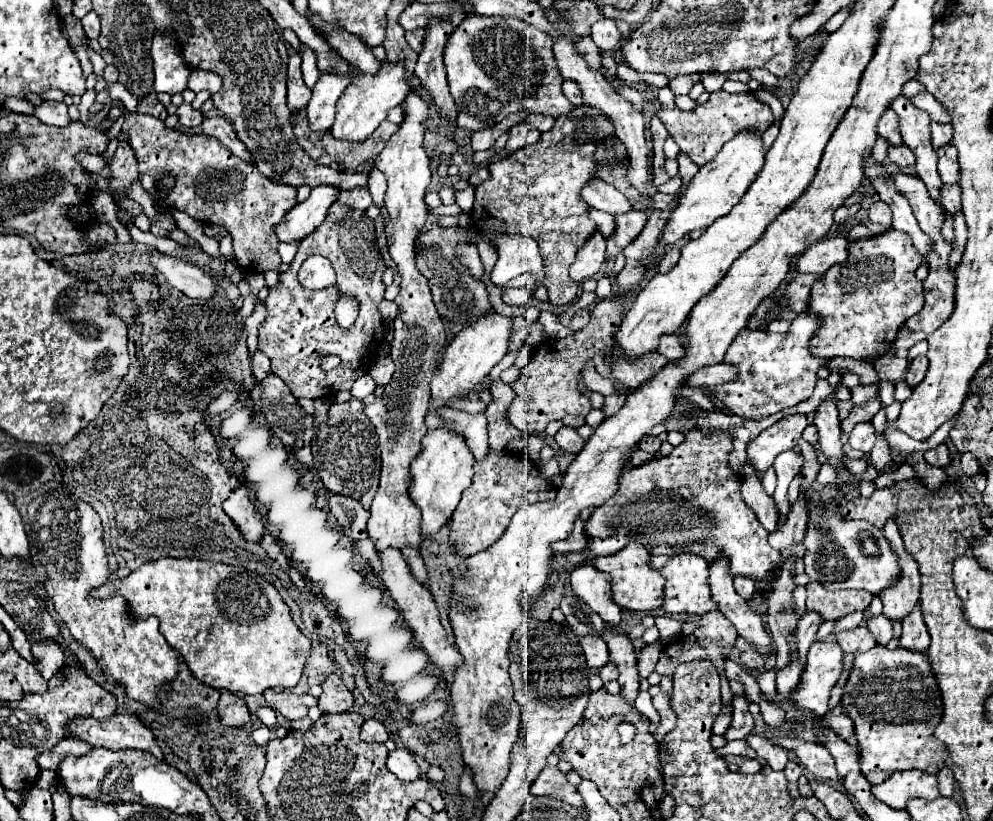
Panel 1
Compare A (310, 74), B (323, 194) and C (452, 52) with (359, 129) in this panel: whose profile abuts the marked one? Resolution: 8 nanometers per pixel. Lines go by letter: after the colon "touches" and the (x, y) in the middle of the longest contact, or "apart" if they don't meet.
A: apart
B: apart
C: apart

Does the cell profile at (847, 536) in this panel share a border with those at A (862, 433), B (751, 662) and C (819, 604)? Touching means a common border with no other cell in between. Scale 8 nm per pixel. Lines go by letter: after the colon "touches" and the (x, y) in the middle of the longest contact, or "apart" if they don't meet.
A: apart
B: apart
C: touches (841, 589)

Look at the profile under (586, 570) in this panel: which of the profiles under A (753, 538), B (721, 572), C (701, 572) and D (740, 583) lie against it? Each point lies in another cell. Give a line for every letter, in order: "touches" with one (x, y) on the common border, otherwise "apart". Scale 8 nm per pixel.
A: touches (579, 563)
B: apart
C: apart
D: apart

